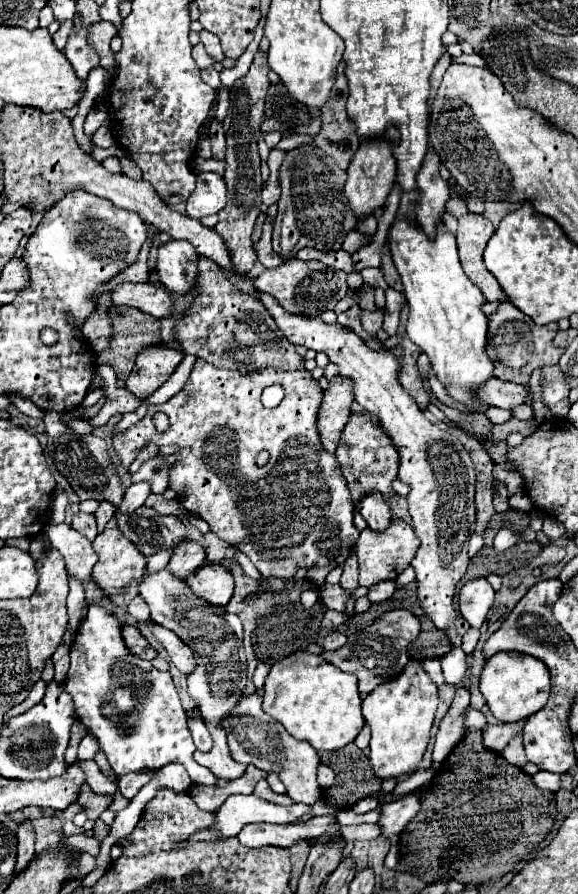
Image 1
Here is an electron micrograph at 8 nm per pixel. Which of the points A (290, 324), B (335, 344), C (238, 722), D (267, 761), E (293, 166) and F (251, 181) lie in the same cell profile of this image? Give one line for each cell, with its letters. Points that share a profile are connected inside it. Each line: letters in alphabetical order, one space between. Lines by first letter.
A B
C D
E
F

